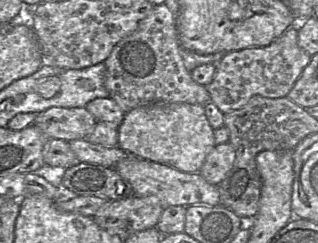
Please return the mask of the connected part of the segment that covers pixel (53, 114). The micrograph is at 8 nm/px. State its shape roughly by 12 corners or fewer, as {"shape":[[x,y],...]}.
{"shape":[[51,107],[33,122],[48,139],[86,140],[86,107]]}

